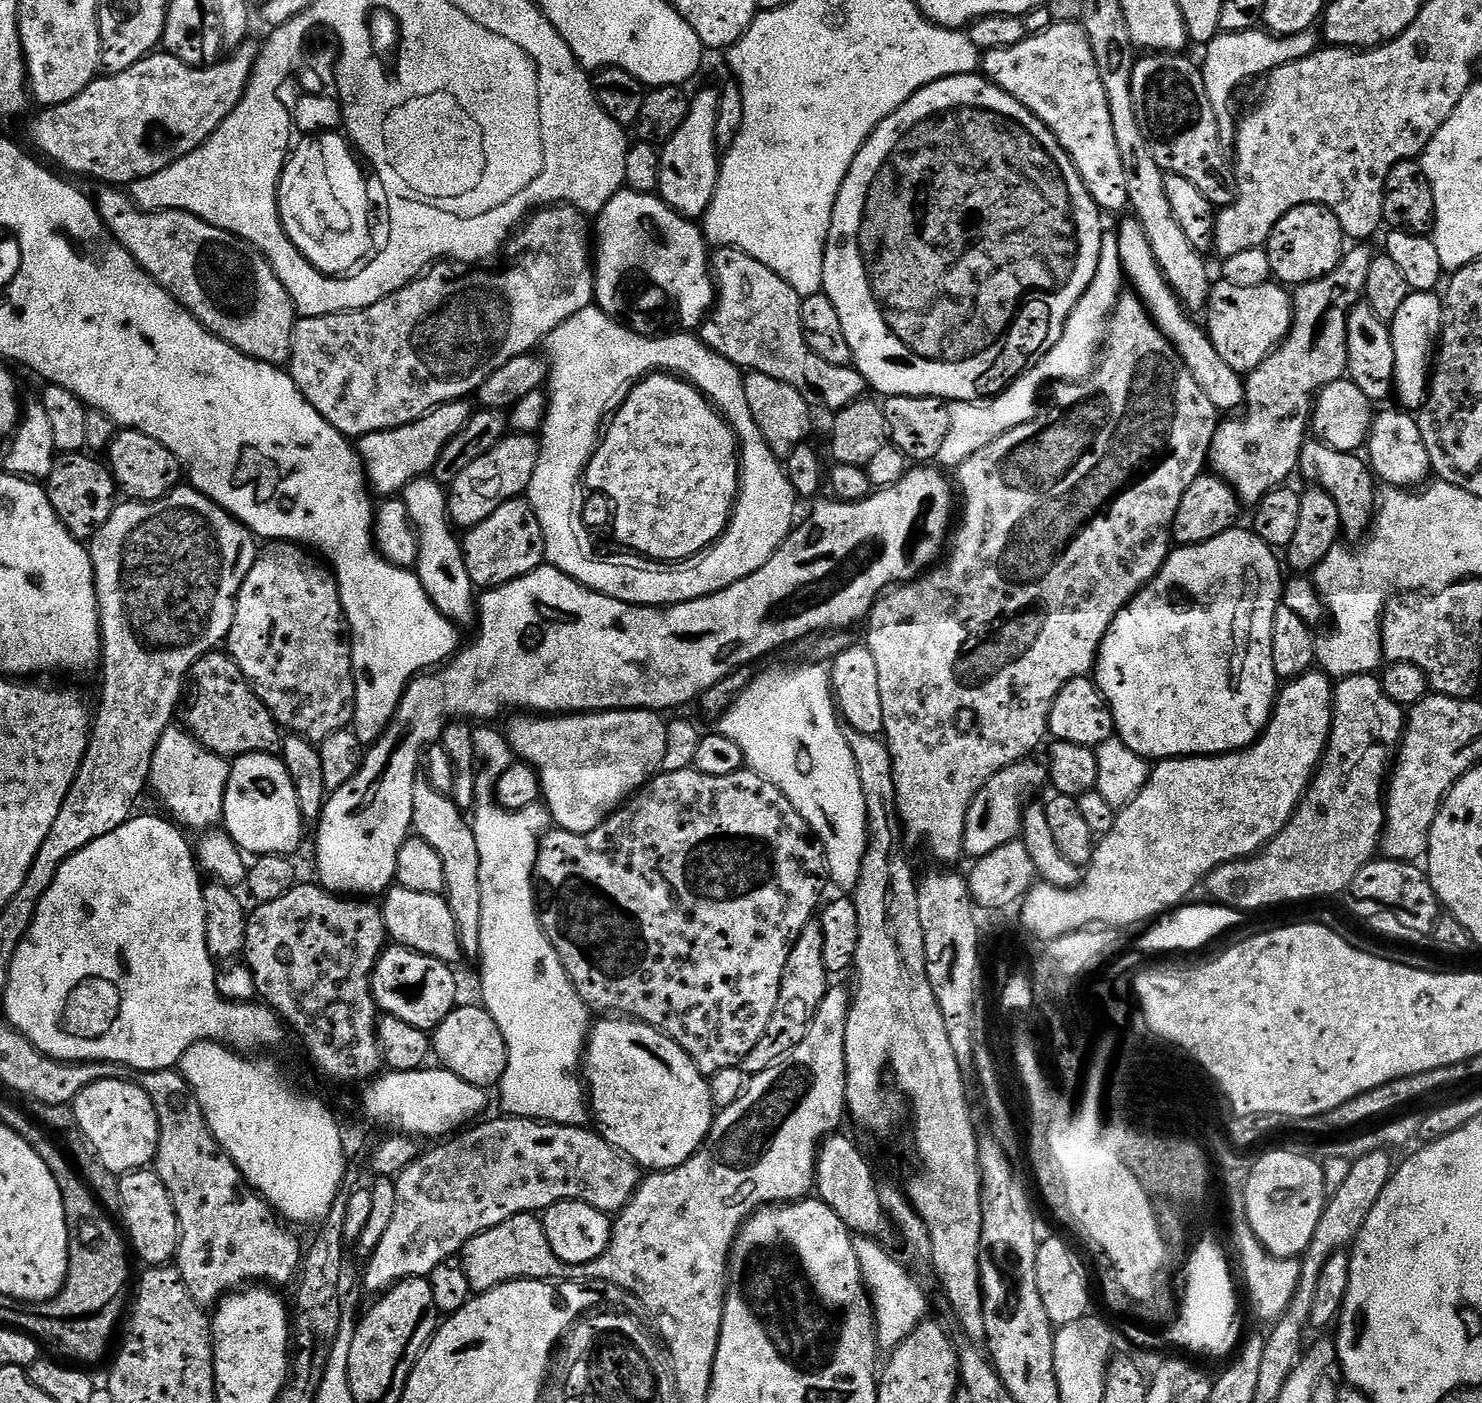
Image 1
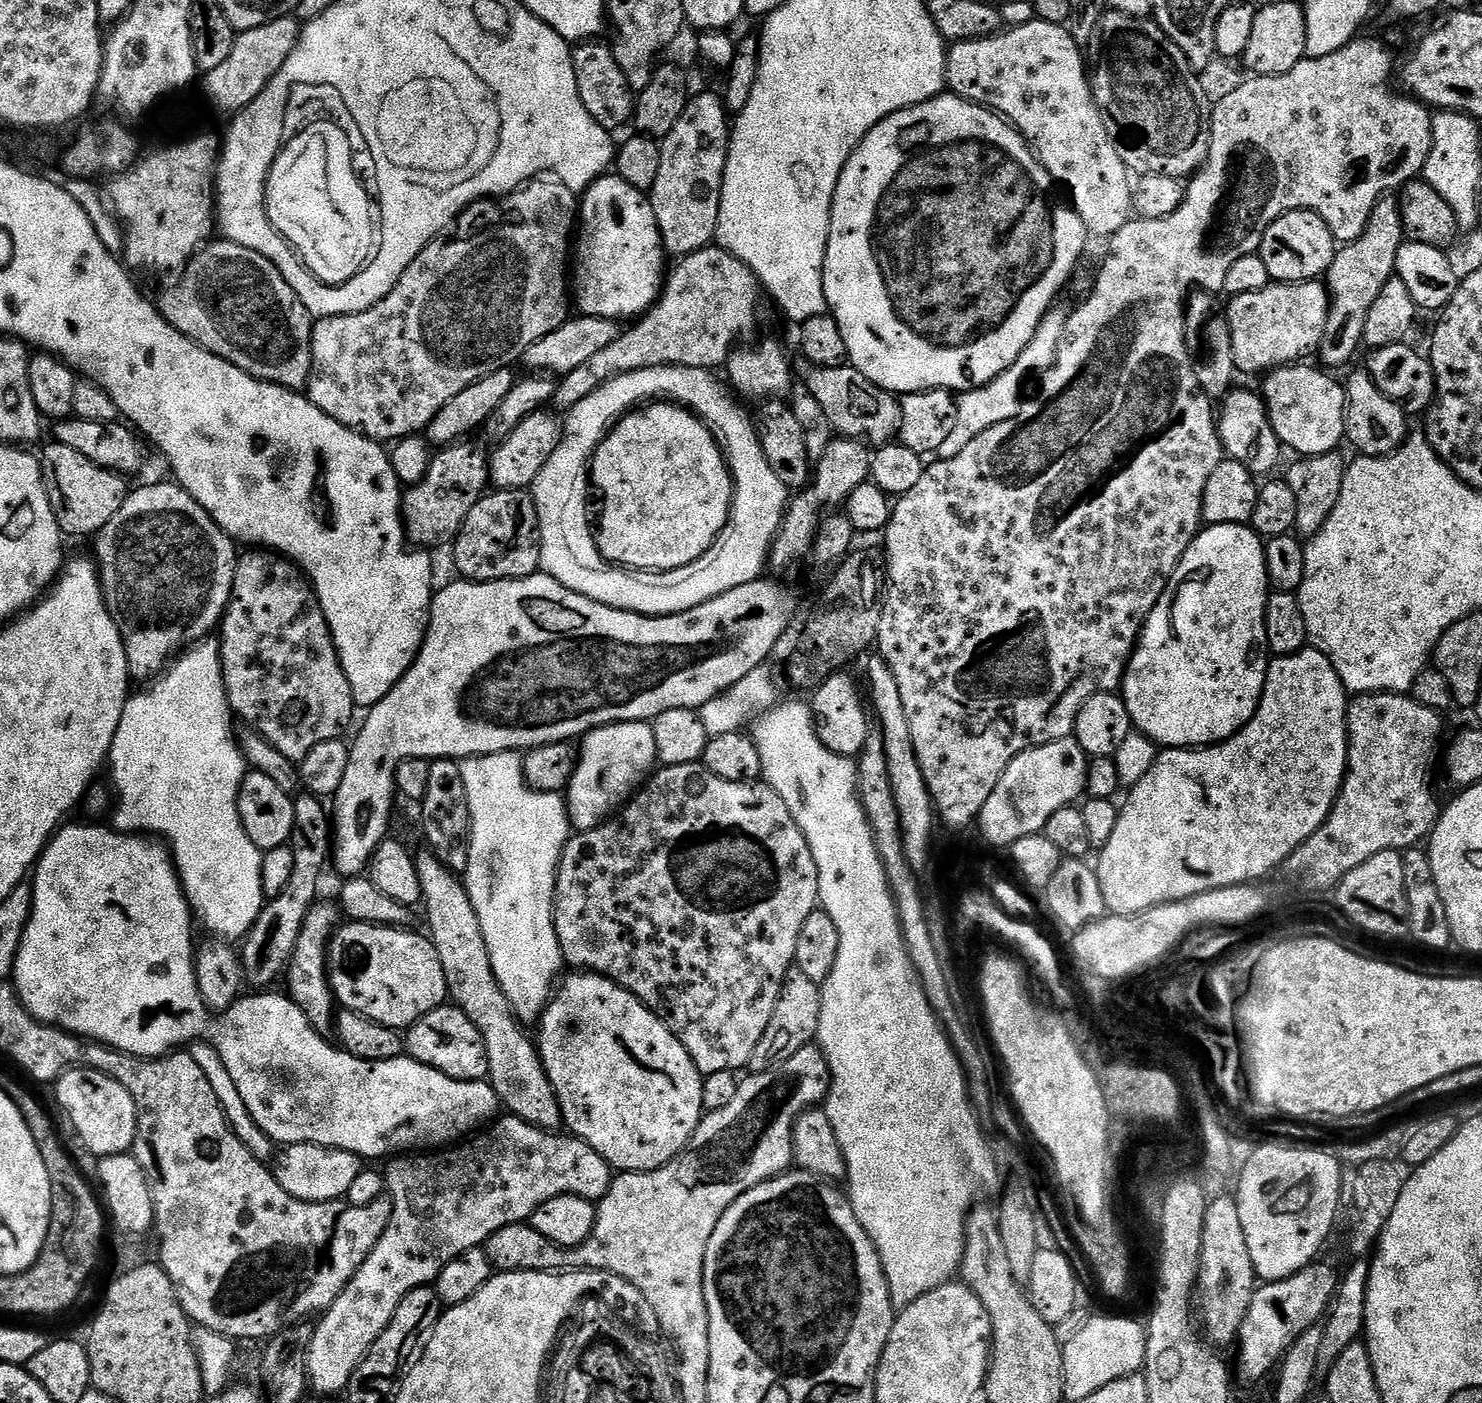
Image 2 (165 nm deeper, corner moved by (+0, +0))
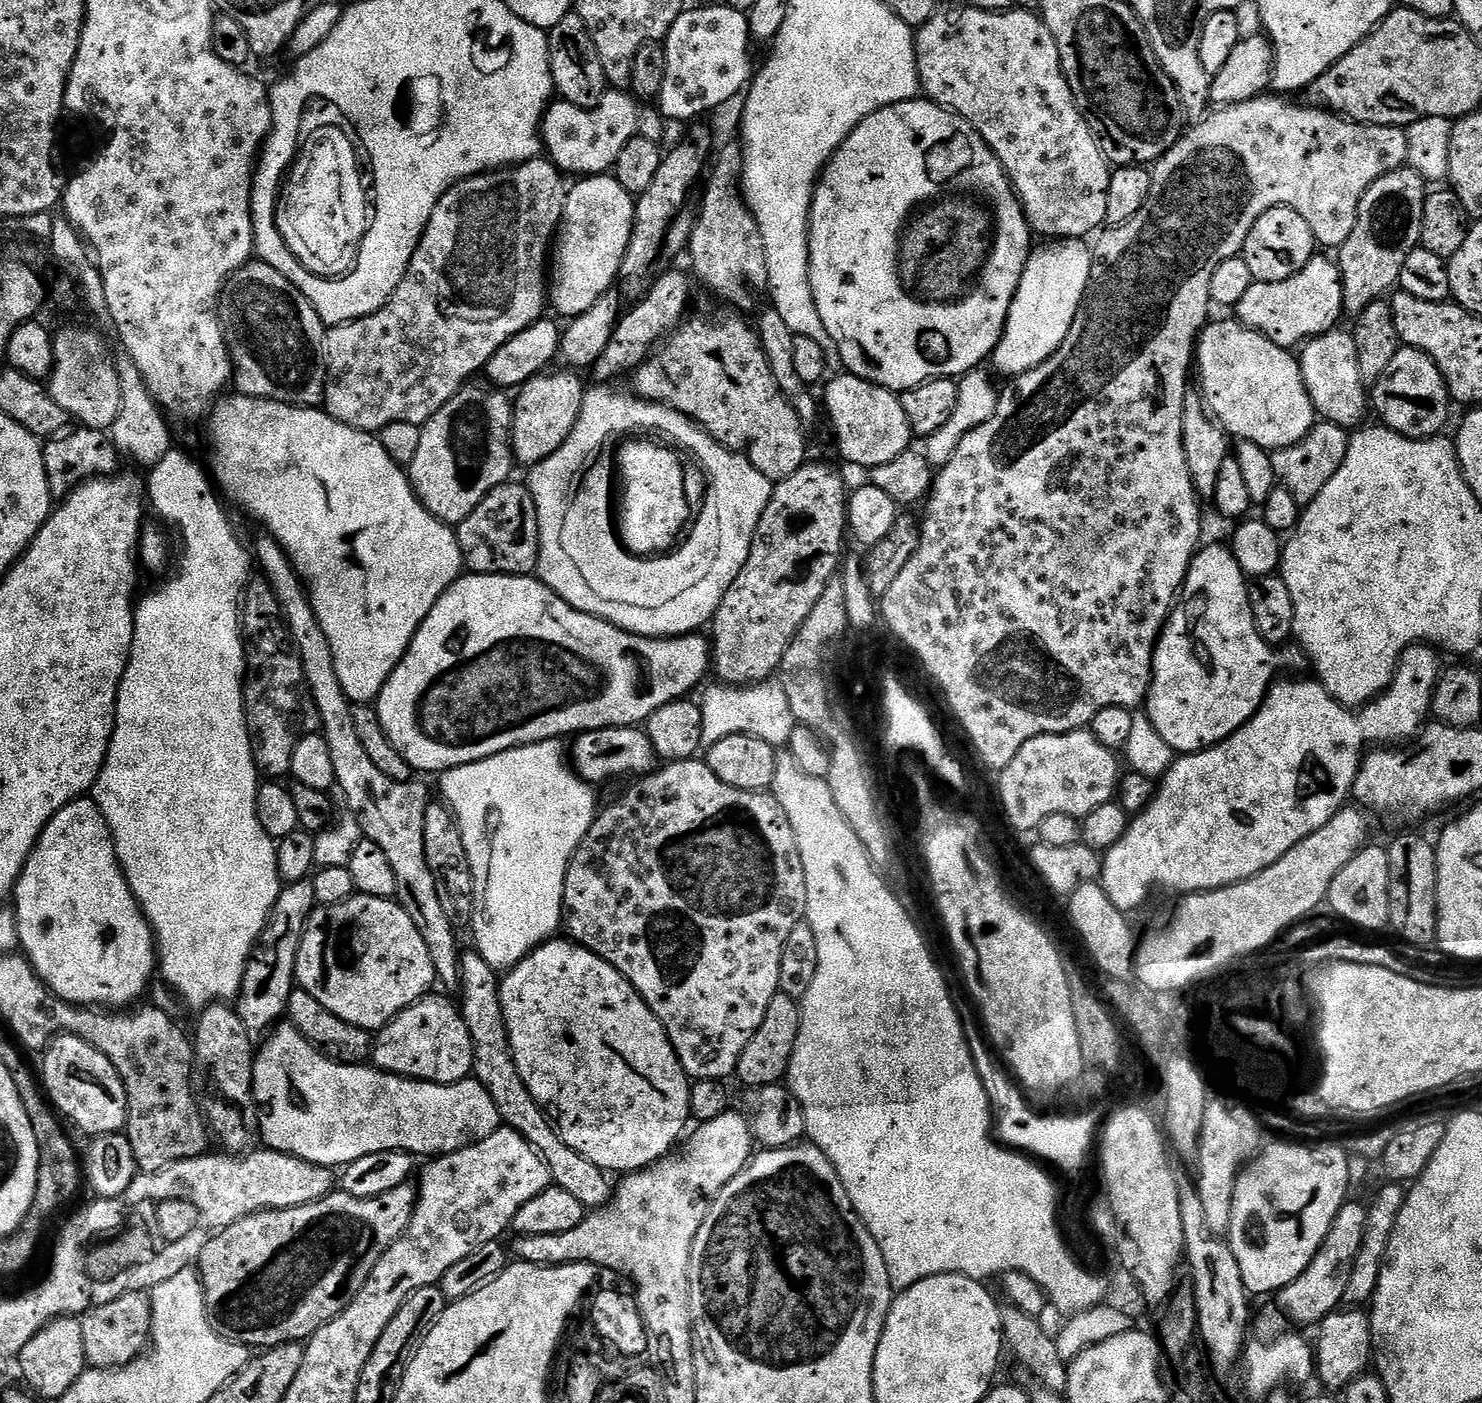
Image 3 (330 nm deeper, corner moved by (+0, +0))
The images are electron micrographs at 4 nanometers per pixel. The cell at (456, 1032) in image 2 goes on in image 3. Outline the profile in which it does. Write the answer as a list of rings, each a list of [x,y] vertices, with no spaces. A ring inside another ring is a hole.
[[[429,994],[418,1003],[410,1005],[389,1022],[387,1028],[379,1029],[370,1057],[371,1063],[381,1072],[392,1072],[396,1076],[407,1076],[409,1080],[428,1080],[432,1084],[456,1084],[469,1079],[472,1071],[472,1039],[459,1007],[444,996]]]

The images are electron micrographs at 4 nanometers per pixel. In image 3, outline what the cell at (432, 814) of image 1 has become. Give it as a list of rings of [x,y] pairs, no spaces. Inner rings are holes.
[[[469,950],[461,955],[458,1007],[470,1030],[474,1078],[479,1084],[486,1086],[486,1094],[494,1098],[494,1106],[498,1106],[501,1121],[518,1134],[522,1134],[522,1138],[526,1138],[532,1149],[547,1162],[553,1185],[566,1190],[566,1194],[572,1195],[573,1198],[578,1198],[578,1202],[582,1202],[585,1210],[603,1208],[612,1199],[614,1191],[613,1181],[608,1181],[611,1180],[609,1173],[594,1166],[594,1162],[582,1158],[582,1154],[570,1150],[570,1146],[562,1142],[552,1121],[538,1106],[534,1094],[526,1090],[526,1082],[522,1082],[518,1066],[514,1066],[510,1038],[502,1014],[500,981],[501,977],[496,969],[491,968],[479,952]]]

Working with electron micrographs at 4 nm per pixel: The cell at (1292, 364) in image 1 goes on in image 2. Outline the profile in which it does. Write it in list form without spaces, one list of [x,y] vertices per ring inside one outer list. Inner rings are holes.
[[[1395,195],[1383,196],[1370,214],[1370,222],[1354,242],[1343,245],[1337,251],[1334,262],[1326,273],[1328,290],[1328,317],[1326,328],[1318,349],[1319,363],[1329,369],[1339,364],[1348,364],[1356,347],[1361,347],[1366,326],[1366,314],[1378,296],[1378,290],[1388,280],[1393,279],[1396,271],[1396,258],[1406,237],[1400,222],[1400,202]]]

